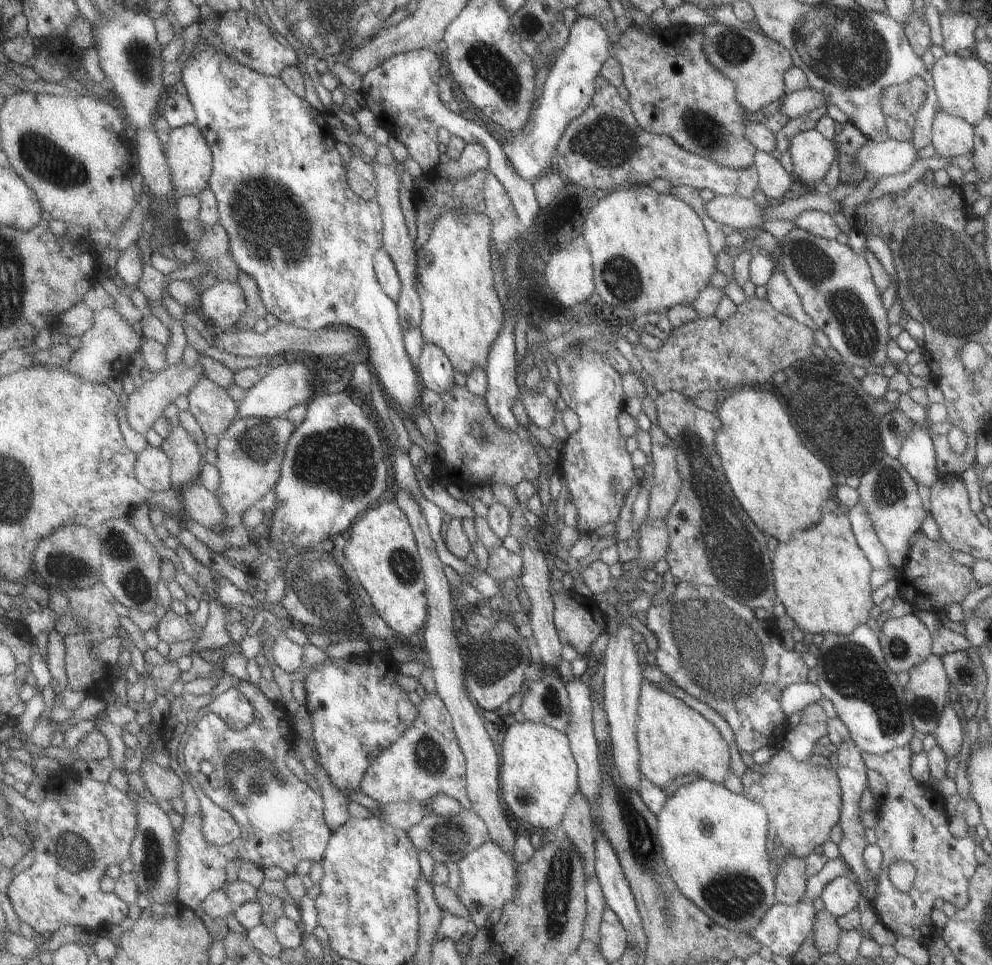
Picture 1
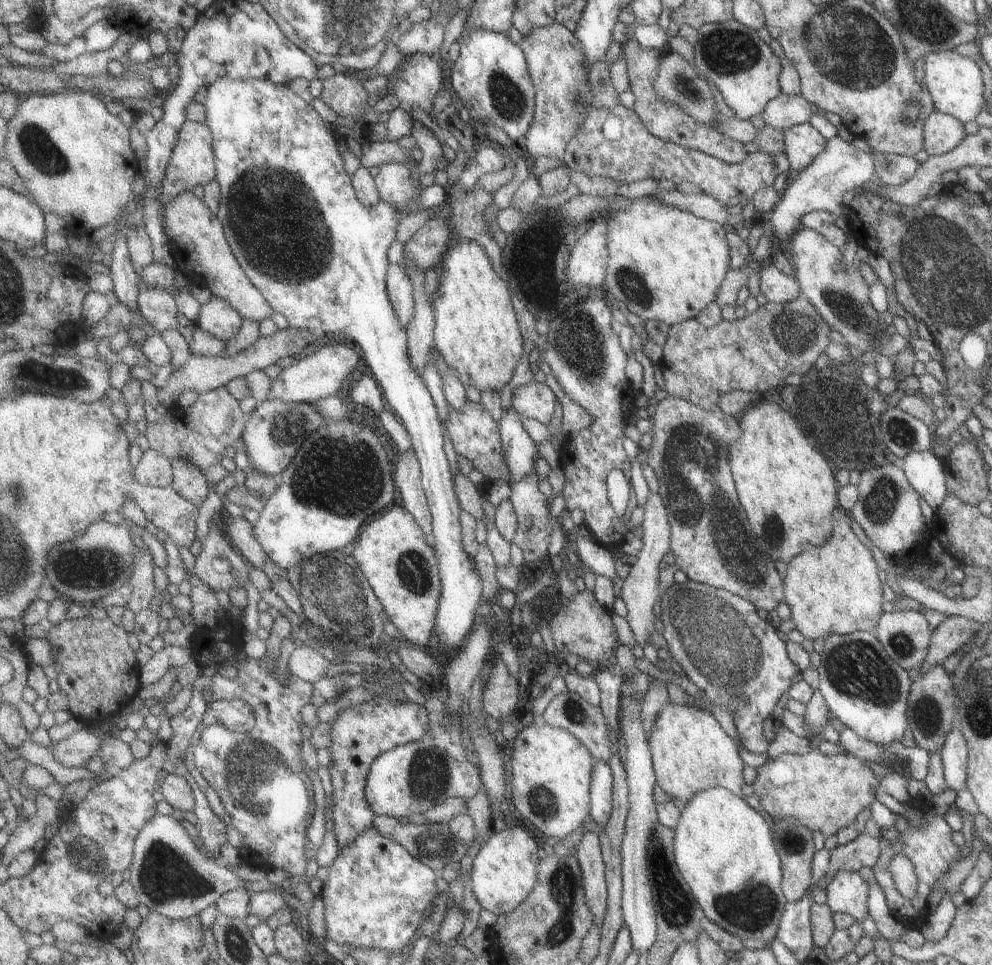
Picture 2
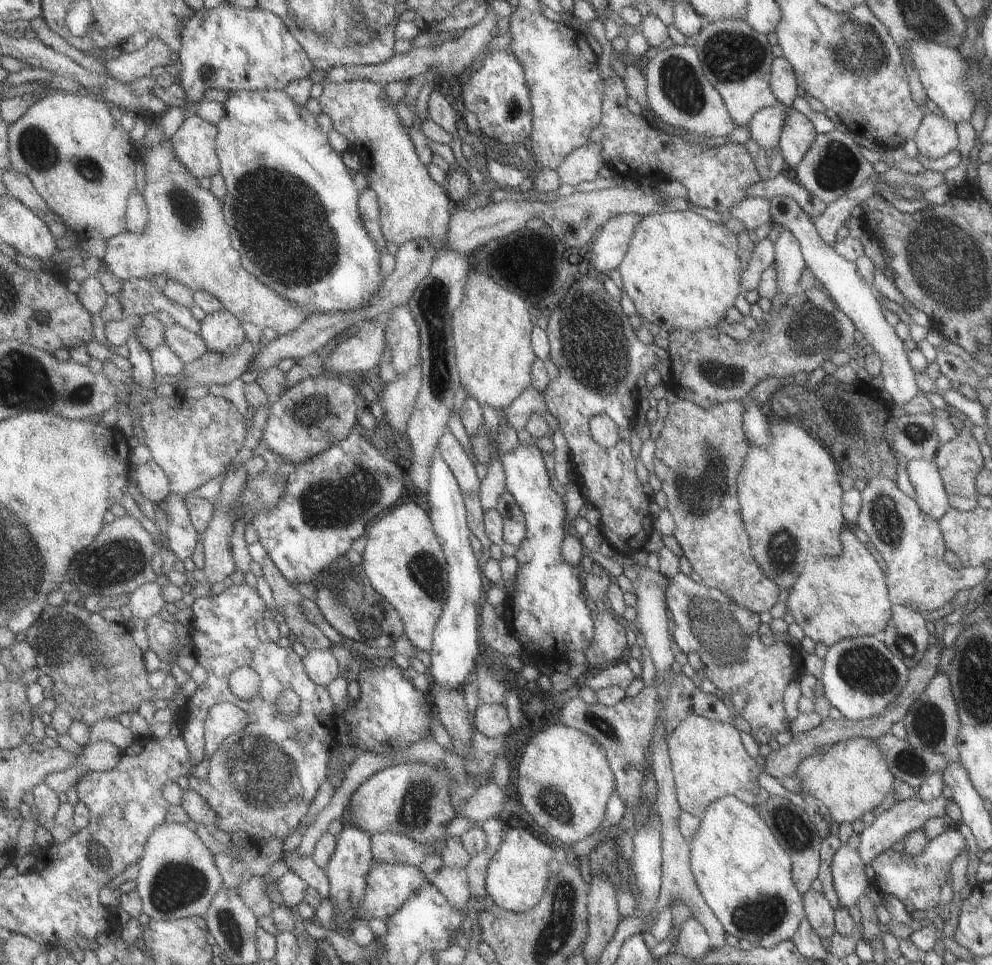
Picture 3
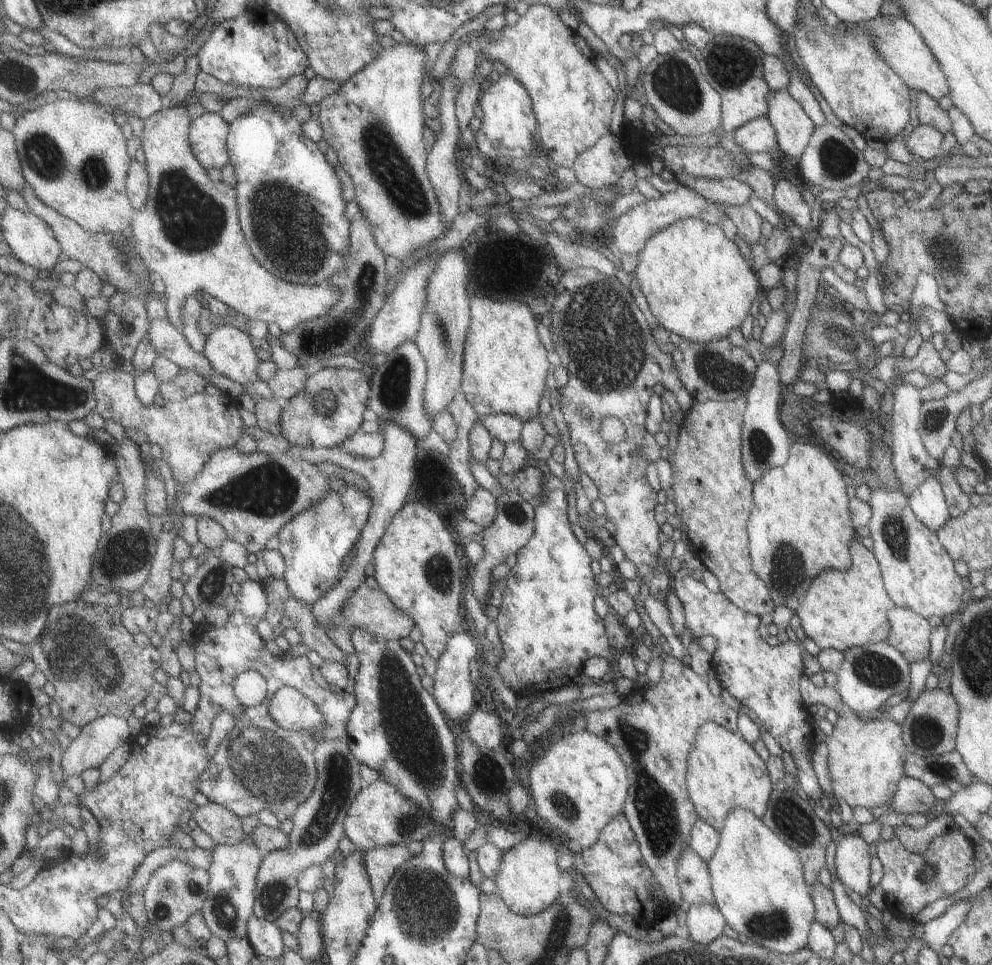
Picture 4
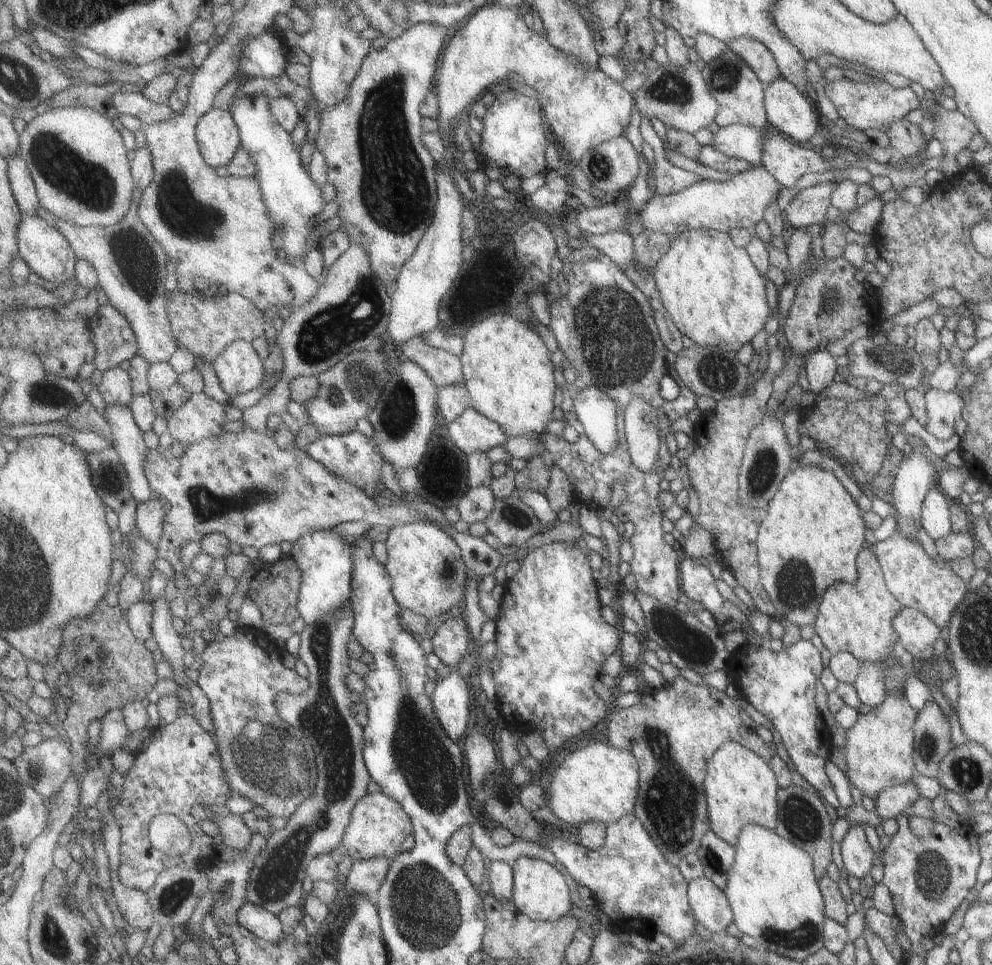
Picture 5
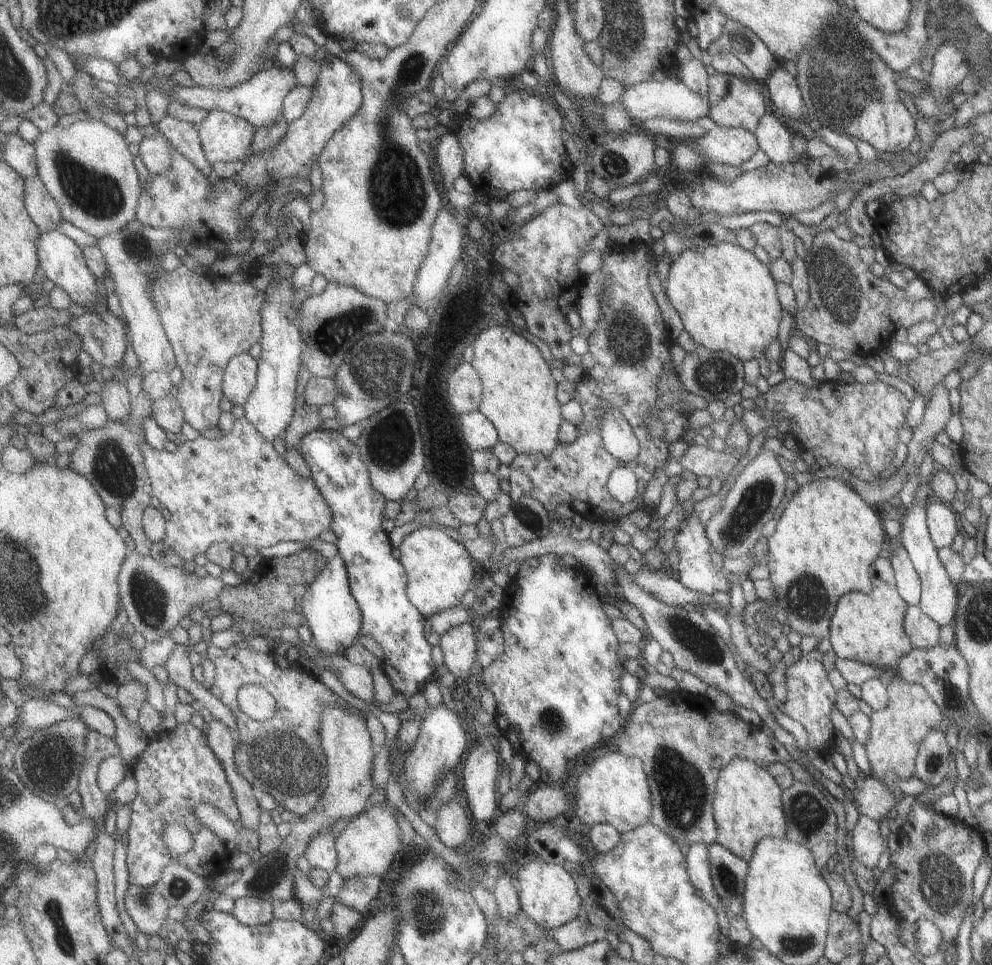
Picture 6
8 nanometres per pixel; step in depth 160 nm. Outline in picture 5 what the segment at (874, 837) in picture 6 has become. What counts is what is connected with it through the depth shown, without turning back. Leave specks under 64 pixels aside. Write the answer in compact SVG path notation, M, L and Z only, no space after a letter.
M850 825L840 843L843 870L858 879L869 873L873 851L869 846L861 825Z

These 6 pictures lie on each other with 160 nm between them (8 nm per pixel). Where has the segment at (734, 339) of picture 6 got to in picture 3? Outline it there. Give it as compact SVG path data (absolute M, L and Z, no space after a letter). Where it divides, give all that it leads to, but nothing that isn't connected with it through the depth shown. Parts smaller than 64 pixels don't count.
M686 209L681 212L665 212L663 210L657 213L651 213L647 215L637 227L635 234L633 235L628 255L625 256L623 262L618 267L620 272L622 287L624 291L632 298L636 312L649 322L653 322L658 325L661 330L667 334L679 329L690 330L691 333L701 332L705 330L716 329L720 322L726 318L729 309L735 305L737 297L744 293L741 288L742 272L741 262L739 262L739 240L737 236L727 228L723 223L715 223L703 216L696 214L691 209Z

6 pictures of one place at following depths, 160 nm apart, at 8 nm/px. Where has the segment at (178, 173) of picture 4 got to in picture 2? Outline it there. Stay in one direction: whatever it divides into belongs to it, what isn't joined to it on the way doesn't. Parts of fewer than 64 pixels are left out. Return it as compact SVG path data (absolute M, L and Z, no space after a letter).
M183 192L179 198L171 200L165 206L165 228L168 240L179 247L179 252L185 255L187 260L187 274L201 276L207 288L215 296L229 300L237 308L237 312L243 318L251 318L257 322L269 319L275 311L263 294L249 280L240 261L233 253L225 234L224 225L216 214L205 204L204 200L197 198L193 192Z

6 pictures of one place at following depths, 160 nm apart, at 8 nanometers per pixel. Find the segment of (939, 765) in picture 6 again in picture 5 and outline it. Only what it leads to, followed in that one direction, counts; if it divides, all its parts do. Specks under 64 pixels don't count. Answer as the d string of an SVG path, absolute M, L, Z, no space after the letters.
M926 702L915 717L913 752L915 770L926 777L937 774L939 761L949 752L949 726L947 718L934 702Z

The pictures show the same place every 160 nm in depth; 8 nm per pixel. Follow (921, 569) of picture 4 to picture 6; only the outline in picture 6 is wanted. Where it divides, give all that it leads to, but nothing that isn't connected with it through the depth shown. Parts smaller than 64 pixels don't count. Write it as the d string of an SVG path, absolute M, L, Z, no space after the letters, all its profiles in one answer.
M894 539L884 550L884 555L893 569L898 595L905 604L917 605L920 599L920 582L904 548Z

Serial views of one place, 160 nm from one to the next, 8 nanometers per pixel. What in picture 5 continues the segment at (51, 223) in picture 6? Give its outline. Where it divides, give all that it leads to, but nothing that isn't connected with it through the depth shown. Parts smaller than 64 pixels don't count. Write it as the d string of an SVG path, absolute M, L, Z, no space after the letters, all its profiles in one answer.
M19 155L7 160L11 188L13 189L17 202L20 204L24 215L34 217L42 206L28 164Z

